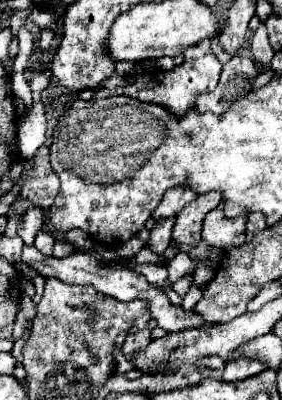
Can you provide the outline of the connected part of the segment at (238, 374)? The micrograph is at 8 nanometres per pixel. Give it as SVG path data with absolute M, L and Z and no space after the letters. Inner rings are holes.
M240 357L240 359L234 359L234 361L228 361L226 363L226 371L222 375L222 381L226 381L226 383L244 381L244 379L260 373L262 369L264 369L264 363L252 361L252 359L246 359L246 357Z

